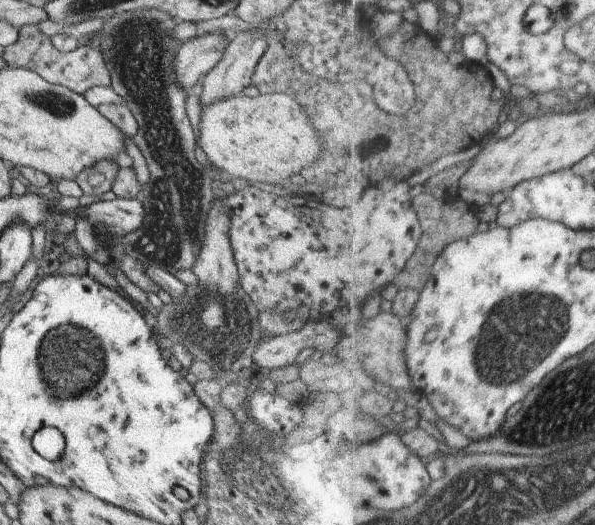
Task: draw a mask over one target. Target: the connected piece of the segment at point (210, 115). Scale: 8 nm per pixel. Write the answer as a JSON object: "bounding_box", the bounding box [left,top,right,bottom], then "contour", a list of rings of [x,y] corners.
{"bounding_box":[196,91,324,185],"contour":[[[271,91],[258,97],[234,94],[205,106],[196,146],[215,168],[234,178],[286,185],[290,176],[305,171],[319,159],[324,145],[297,101],[283,92]]]}

